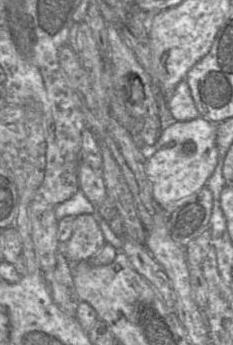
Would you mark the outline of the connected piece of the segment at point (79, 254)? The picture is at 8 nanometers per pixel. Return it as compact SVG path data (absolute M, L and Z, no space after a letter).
M82 214L75 217L72 236L67 242L59 244L59 251L72 265L74 265L94 256L105 244L106 240L103 232L93 215Z

